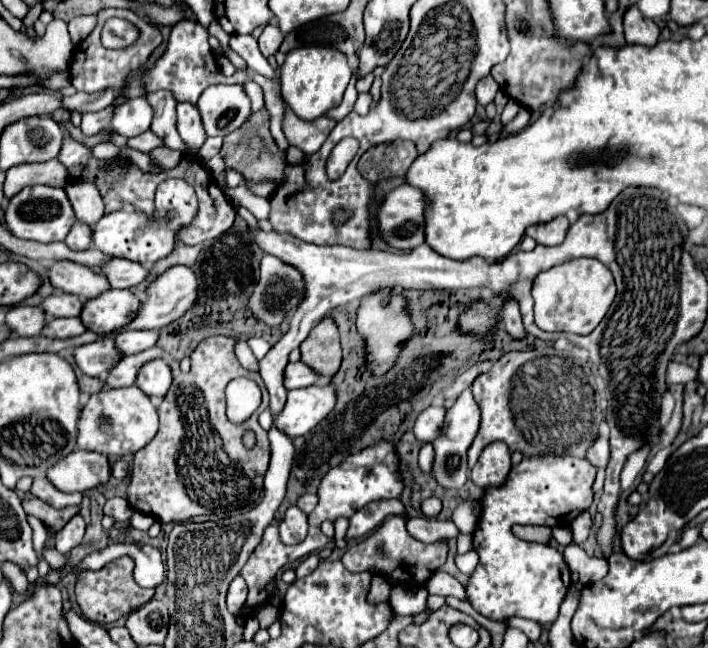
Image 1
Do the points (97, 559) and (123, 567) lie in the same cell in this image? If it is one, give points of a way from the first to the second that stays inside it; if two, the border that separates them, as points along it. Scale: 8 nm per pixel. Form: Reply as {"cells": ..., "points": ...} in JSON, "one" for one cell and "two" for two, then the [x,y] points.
{"cells":"two","points":[[79,574],[88,570],[98,571],[115,559],[129,556],[135,561],[134,578],[137,585],[144,588],[155,588]]}

